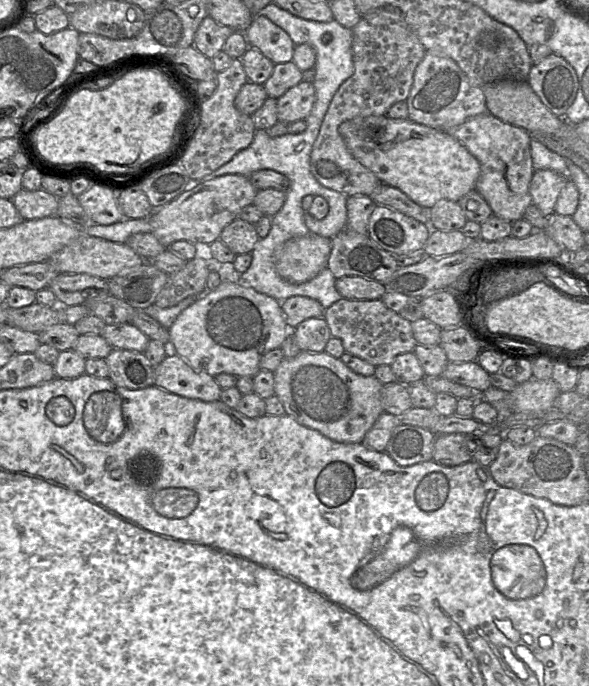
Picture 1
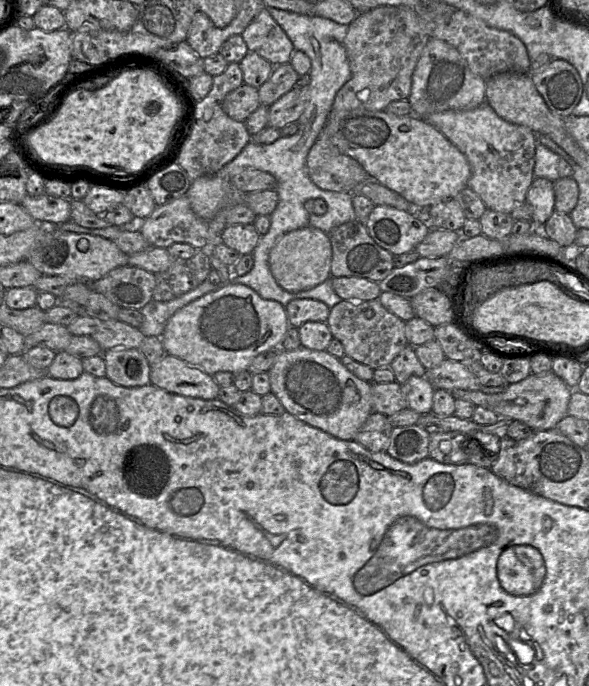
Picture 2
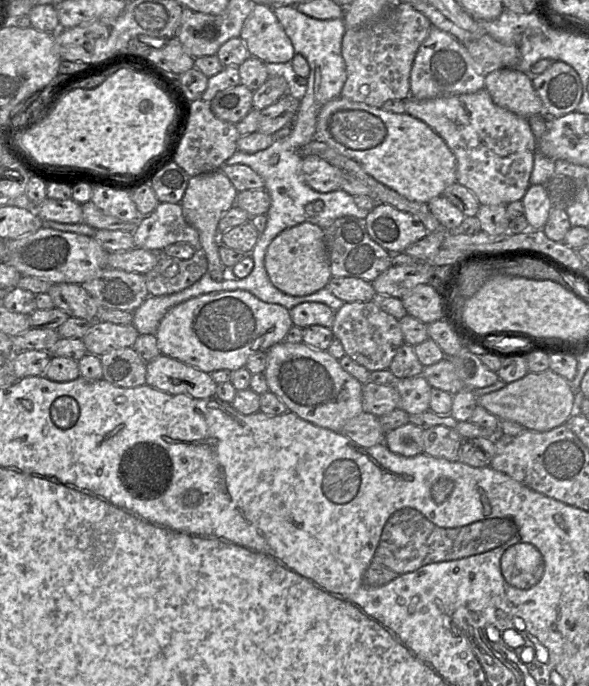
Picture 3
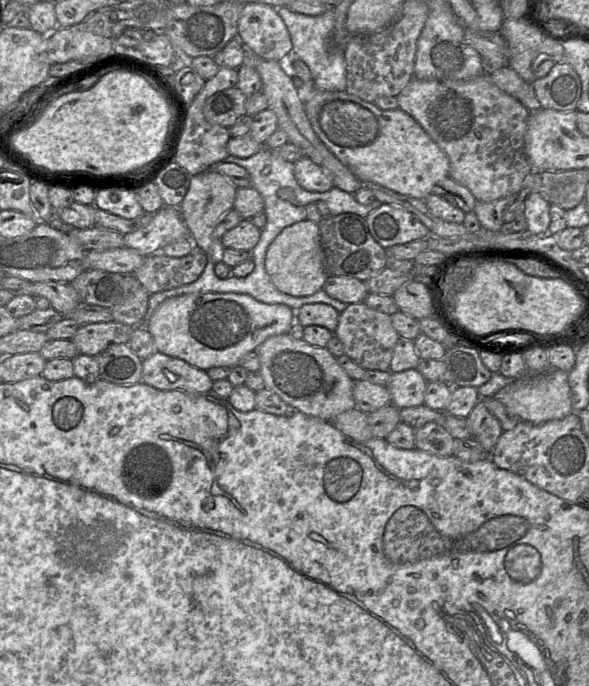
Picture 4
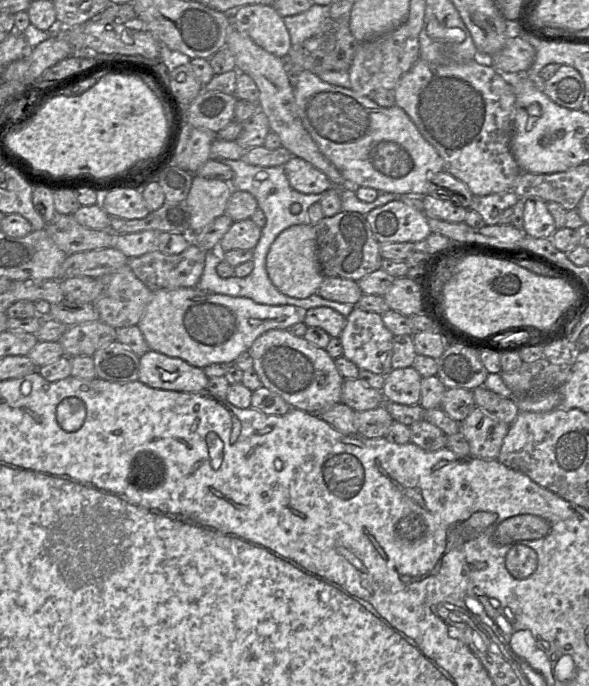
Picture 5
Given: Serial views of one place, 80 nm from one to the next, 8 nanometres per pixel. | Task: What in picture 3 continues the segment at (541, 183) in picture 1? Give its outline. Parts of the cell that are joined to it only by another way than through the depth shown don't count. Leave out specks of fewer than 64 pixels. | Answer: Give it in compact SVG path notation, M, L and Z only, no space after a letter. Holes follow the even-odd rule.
M543 184L530 185L522 198L522 203L524 216L530 229L543 229L552 209L552 203L545 186Z

